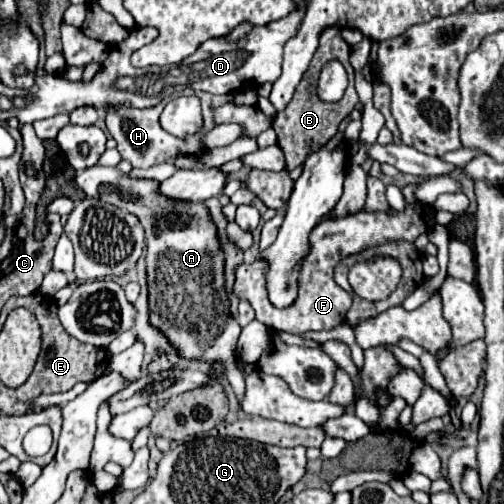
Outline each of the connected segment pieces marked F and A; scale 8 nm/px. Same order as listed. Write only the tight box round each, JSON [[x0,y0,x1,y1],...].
[[233,183,435,333],[75,167,245,403]]

